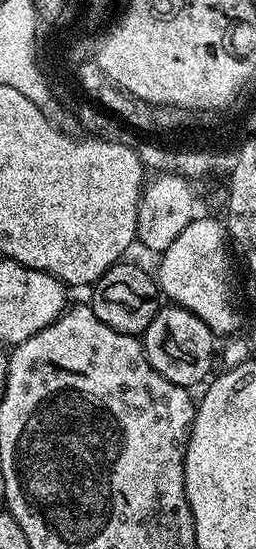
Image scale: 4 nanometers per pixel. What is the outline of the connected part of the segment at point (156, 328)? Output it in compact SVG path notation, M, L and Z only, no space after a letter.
M174 304L160 305L149 328L143 331L141 341L149 364L153 364L165 380L173 380L173 384L178 386L195 388L199 381L202 383L212 373L211 365L217 362L216 335L197 316L193 316L193 312Z

